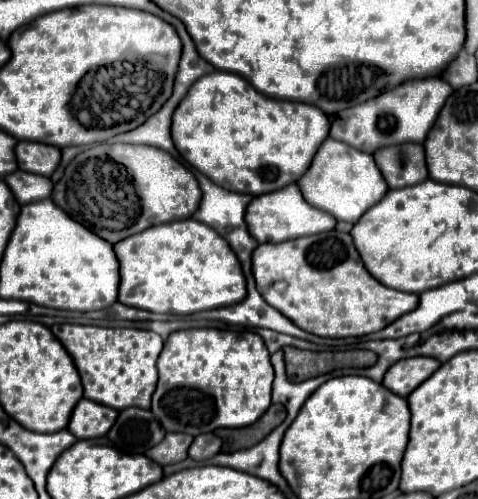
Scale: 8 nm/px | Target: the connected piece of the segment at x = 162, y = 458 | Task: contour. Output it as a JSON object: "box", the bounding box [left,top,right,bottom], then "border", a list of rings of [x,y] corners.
{"box":[147,432,193,466],"border":[[[167,432],[165,438],[155,448],[147,450],[147,456],[161,466],[177,464],[177,462],[183,462],[187,458],[187,450],[189,450],[191,442],[193,442],[193,436]]]}

